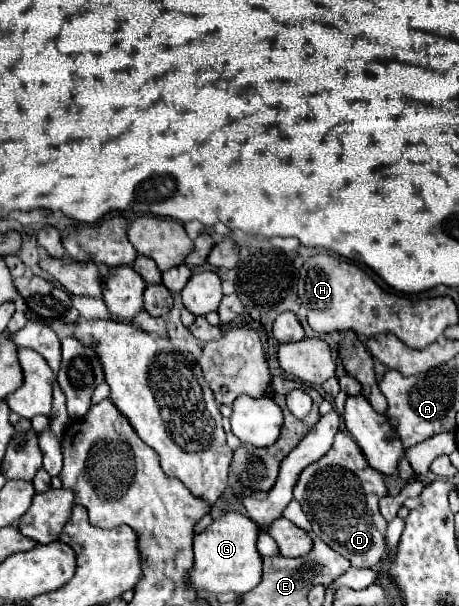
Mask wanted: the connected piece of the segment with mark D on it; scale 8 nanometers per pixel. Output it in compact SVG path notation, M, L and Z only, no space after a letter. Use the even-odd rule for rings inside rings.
M337 432L331 450L317 462L309 464L293 488L293 498L311 520L313 532L335 552L343 554L351 566L359 568L375 566L387 552L383 538L387 522L377 506L385 494L385 476L367 464L359 446L347 432ZM339 512L343 512L343 516L339 516Z

